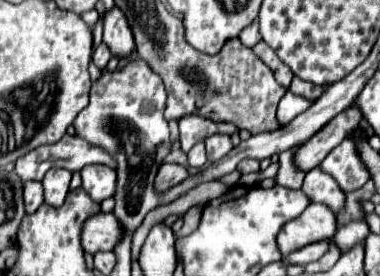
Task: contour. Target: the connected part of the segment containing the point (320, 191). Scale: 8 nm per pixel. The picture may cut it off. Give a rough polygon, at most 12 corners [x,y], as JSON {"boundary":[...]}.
{"boundary":[[320,167],[306,173],[302,191],[336,213],[344,191]]}

